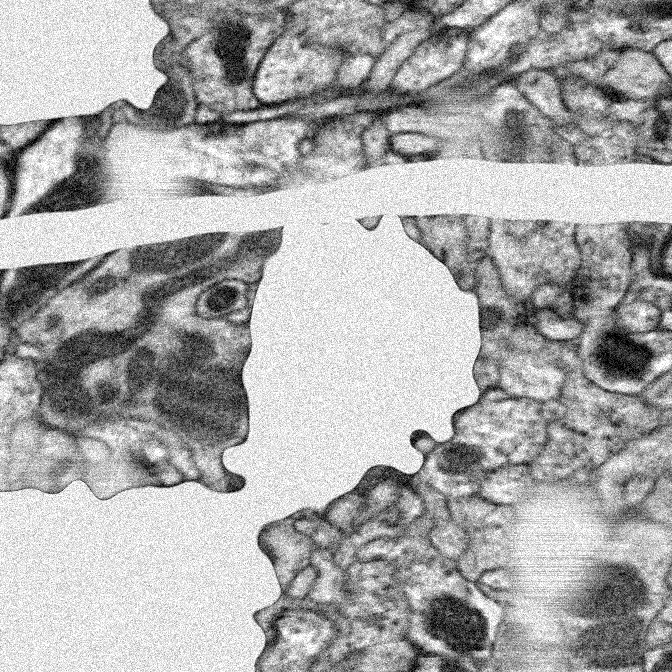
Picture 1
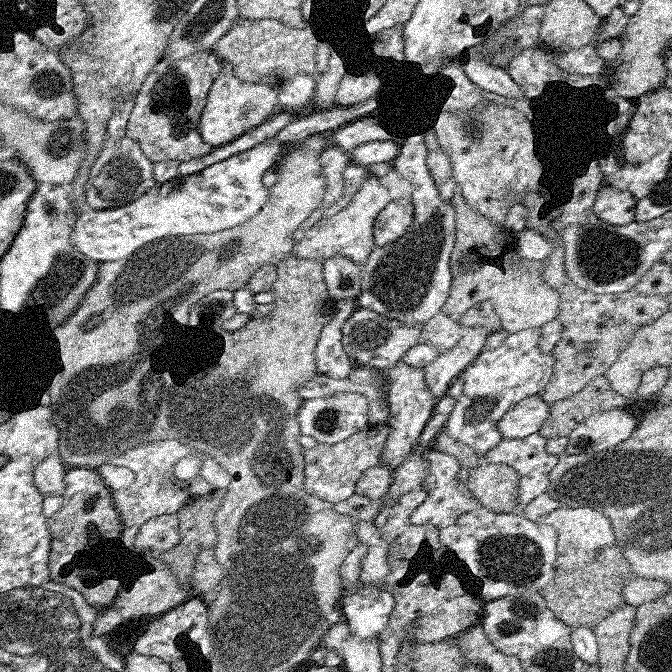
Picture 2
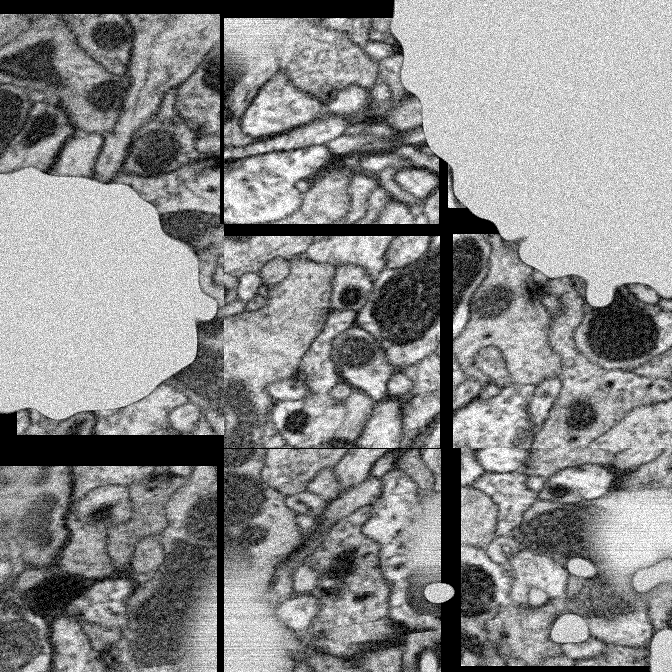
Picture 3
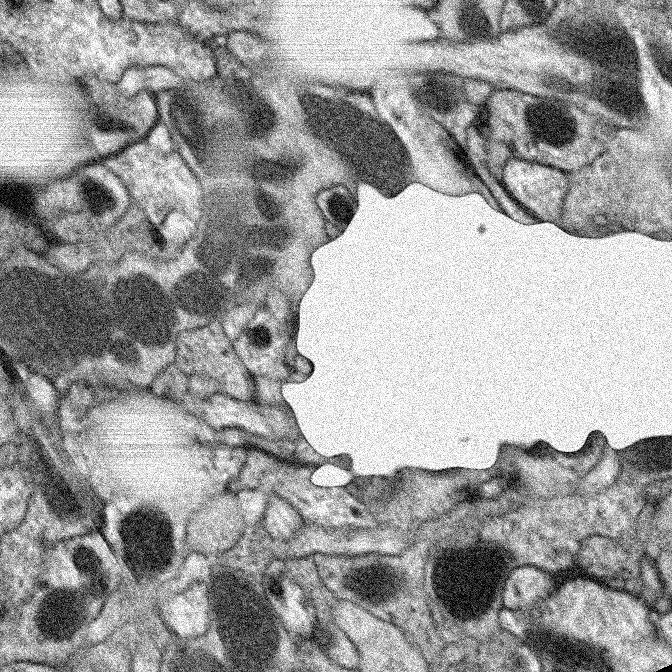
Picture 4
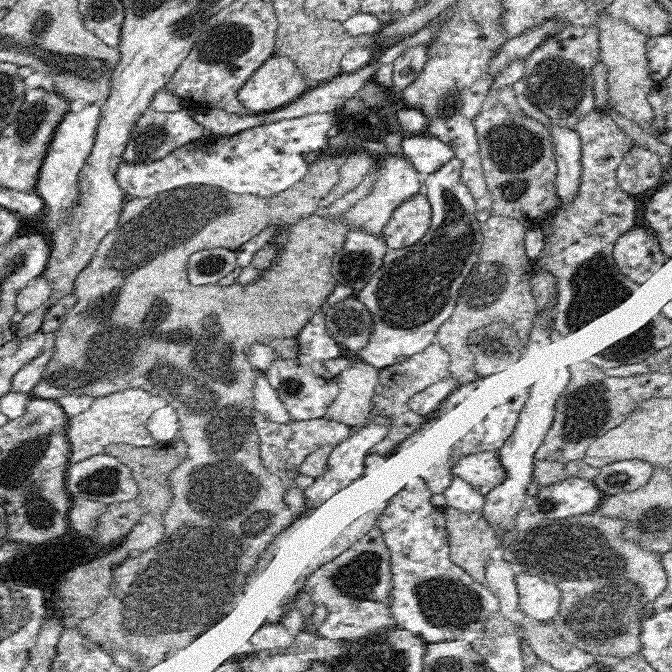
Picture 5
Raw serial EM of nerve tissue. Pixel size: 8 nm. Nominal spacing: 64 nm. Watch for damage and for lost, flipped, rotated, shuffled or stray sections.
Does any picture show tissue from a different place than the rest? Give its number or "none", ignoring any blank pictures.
none

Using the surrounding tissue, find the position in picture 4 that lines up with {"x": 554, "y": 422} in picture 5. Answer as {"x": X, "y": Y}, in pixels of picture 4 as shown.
{"x": 353, "y": 559}

